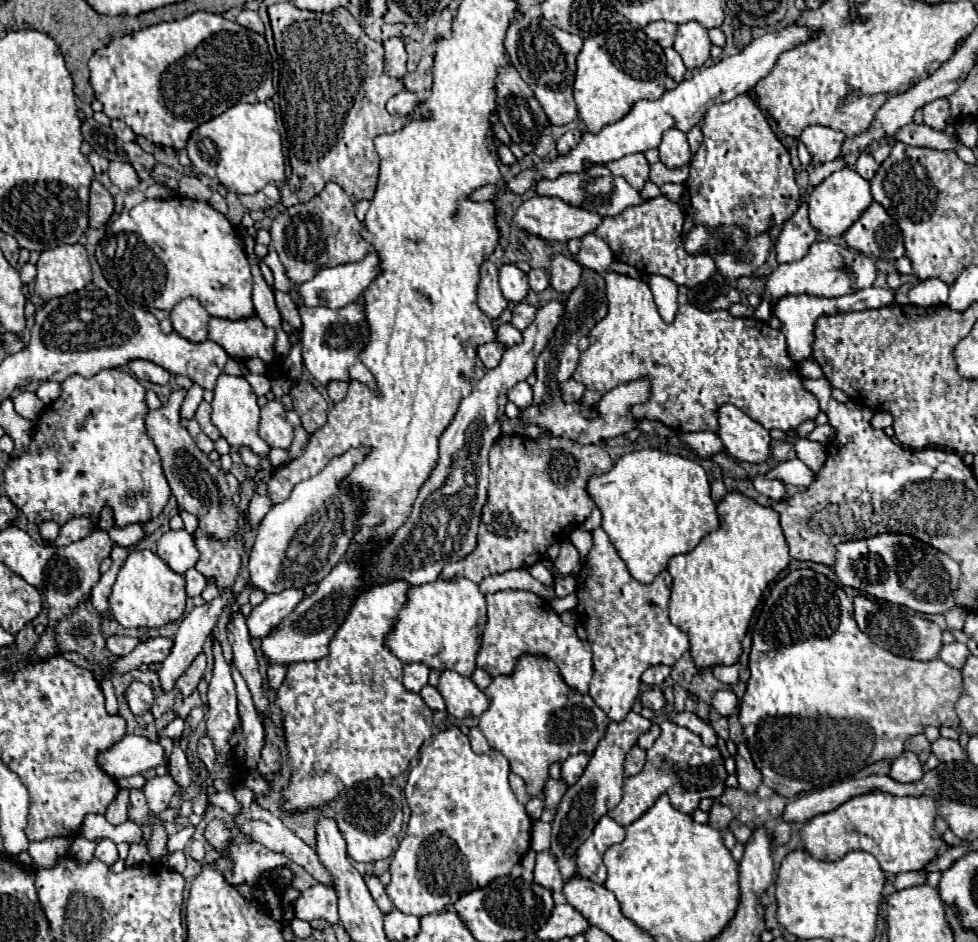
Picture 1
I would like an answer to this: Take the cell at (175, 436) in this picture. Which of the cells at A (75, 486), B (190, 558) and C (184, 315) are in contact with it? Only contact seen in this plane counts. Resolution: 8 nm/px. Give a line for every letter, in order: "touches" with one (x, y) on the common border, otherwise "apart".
A: touches (156, 451)
B: touches (197, 548)
C: apart

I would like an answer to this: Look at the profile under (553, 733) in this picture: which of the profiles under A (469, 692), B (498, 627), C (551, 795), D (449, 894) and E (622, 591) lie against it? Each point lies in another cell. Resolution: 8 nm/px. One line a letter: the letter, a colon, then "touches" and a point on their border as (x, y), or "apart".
A: touches (488, 704)
B: touches (548, 659)
C: touches (544, 787)
D: touches (504, 757)
E: touches (599, 707)

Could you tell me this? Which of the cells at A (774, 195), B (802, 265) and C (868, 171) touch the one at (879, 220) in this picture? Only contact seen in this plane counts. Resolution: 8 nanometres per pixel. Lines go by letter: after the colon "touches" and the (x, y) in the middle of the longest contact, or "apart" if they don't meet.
A: apart
B: touches (858, 250)
C: apart

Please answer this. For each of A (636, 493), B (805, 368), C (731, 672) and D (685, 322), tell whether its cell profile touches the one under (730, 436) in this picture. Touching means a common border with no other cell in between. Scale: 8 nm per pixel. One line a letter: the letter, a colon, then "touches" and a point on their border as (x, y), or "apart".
A: apart
B: apart
C: apart
D: touches (742, 411)

